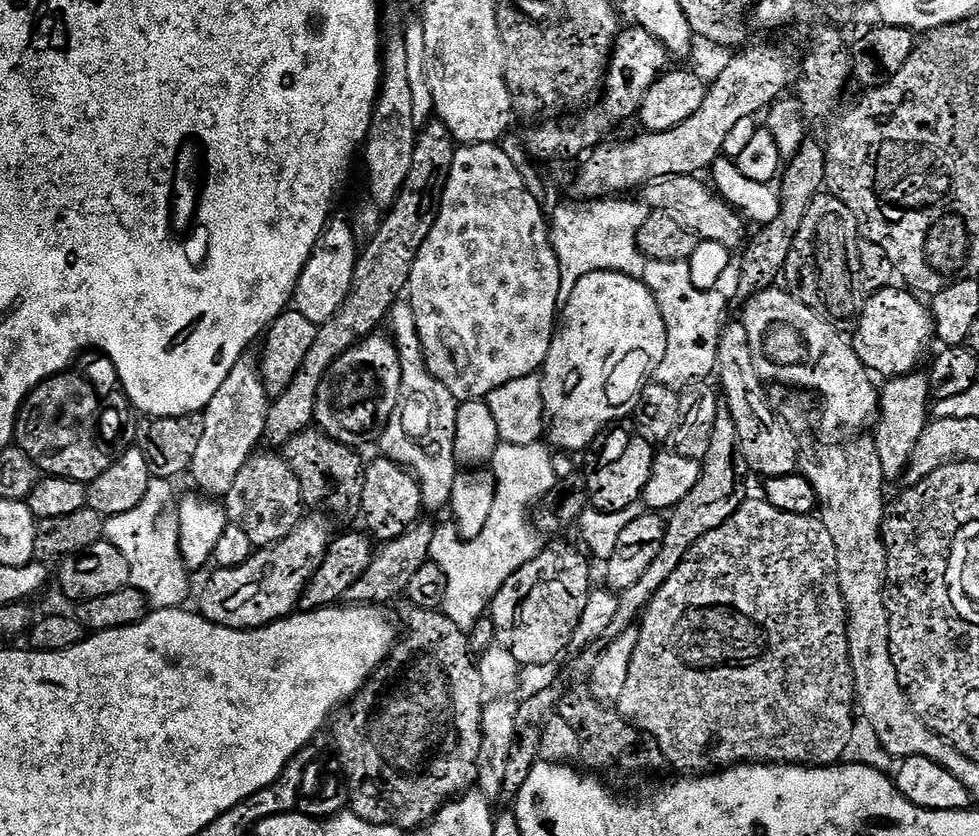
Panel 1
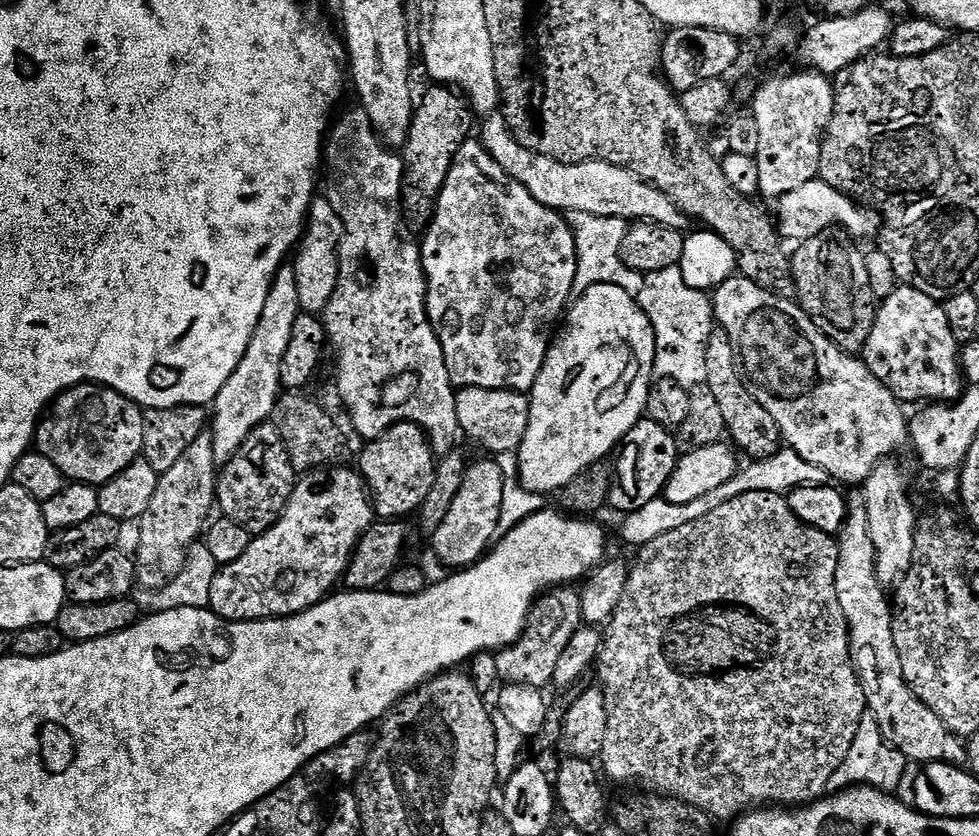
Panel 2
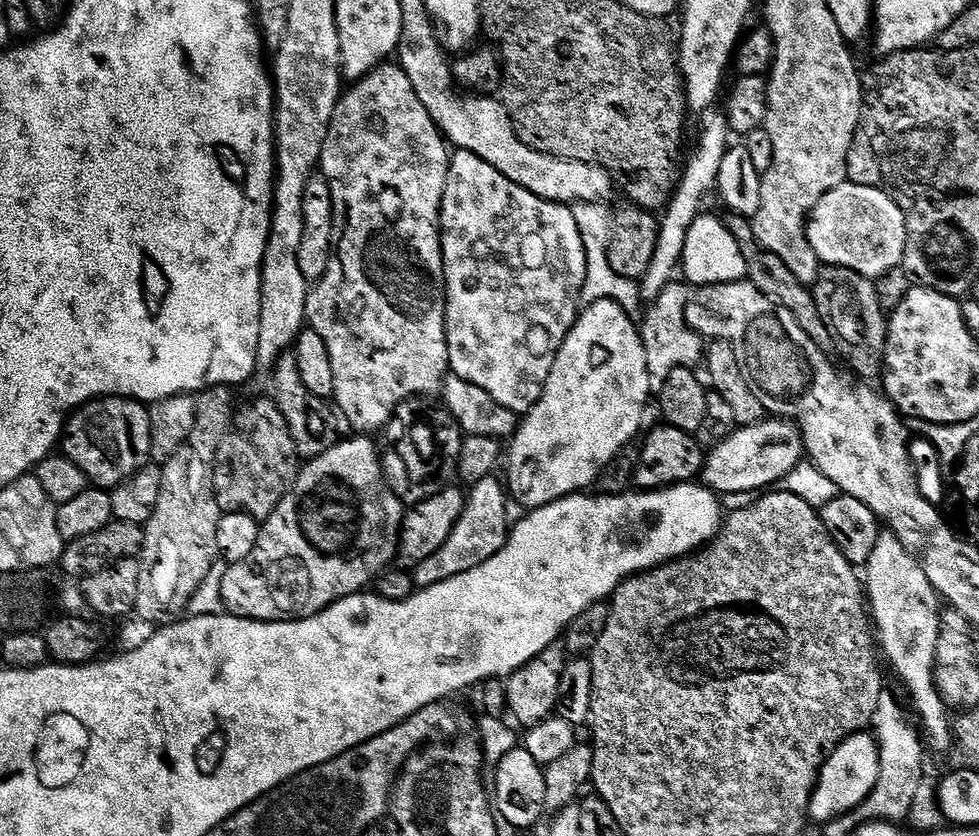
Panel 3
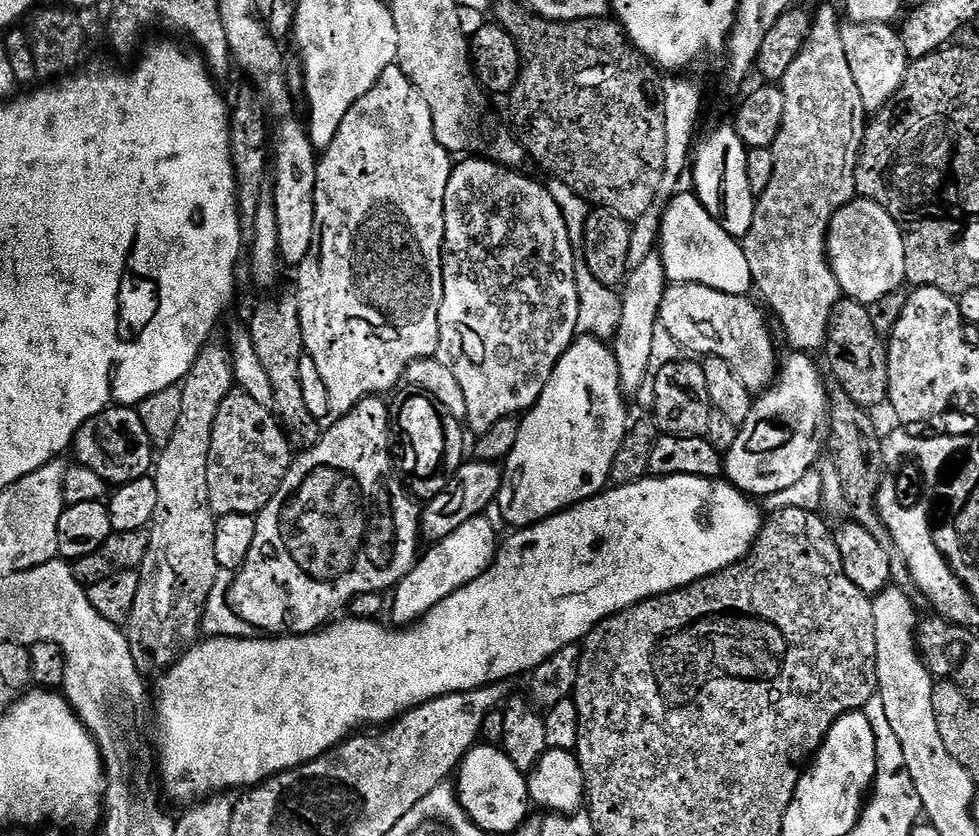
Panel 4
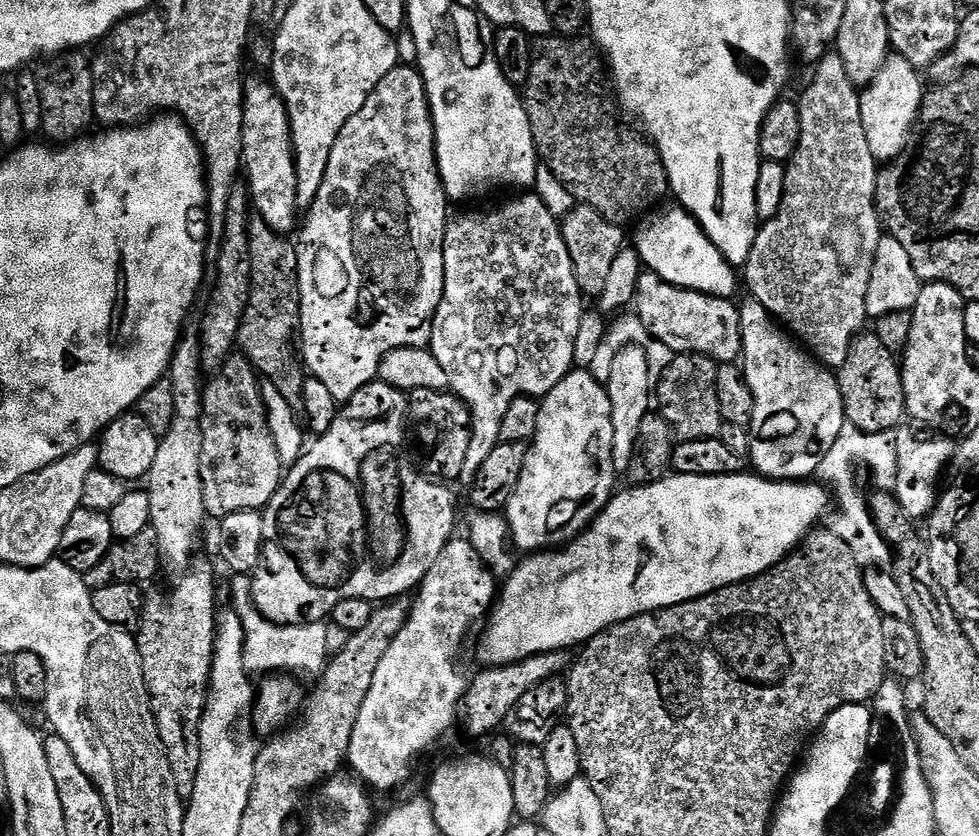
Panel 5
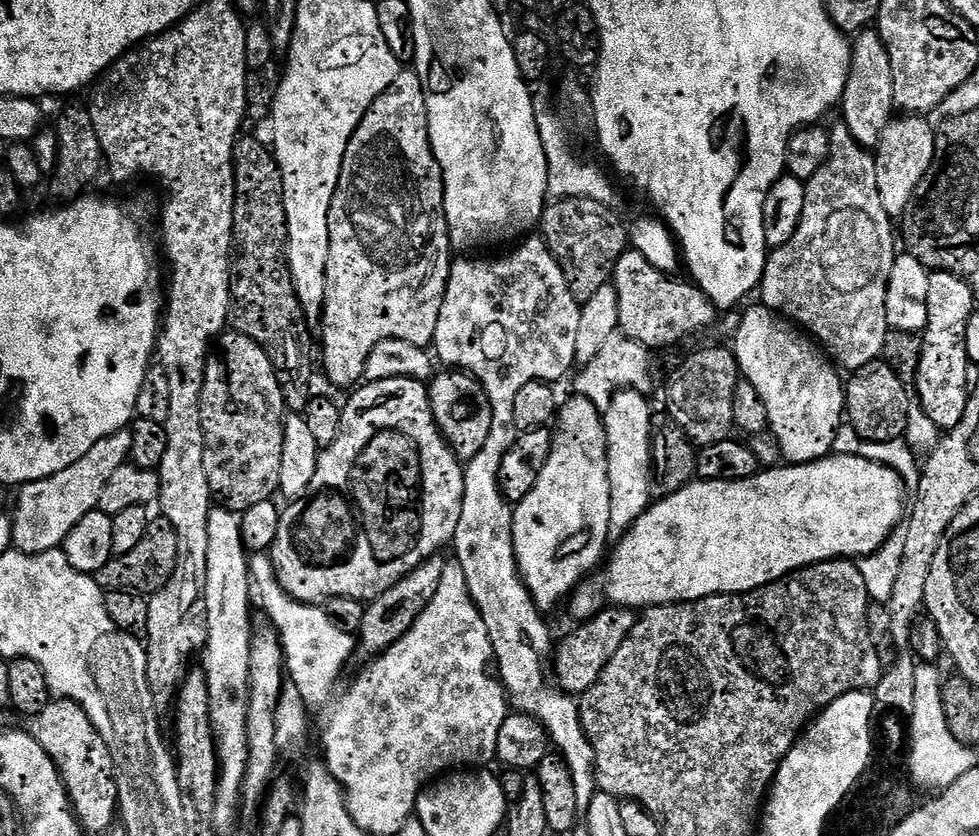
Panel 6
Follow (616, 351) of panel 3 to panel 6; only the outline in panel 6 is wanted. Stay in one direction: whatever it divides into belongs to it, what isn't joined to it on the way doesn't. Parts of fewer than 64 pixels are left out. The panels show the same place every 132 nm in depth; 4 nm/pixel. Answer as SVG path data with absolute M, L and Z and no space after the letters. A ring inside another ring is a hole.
M573 395L571 399L559 405L554 421L552 453L546 466L542 466L542 474L538 474L534 490L530 490L530 494L526 494L526 498L515 505L512 513L514 554L520 579L532 593L532 600L537 608L544 614L571 597L585 577L595 570L596 563L605 559L606 549L610 544L610 484L607 482L604 418L601 409L592 405L585 396Z

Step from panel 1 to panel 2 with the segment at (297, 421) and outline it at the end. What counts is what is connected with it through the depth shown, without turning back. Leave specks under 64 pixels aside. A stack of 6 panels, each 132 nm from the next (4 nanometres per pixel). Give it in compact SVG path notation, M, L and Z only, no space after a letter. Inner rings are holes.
M433 83L431 87L425 90L424 97L421 100L419 97L418 103L415 105L410 134L402 149L404 157L402 208L407 219L409 216L410 219L417 220L421 226L427 225L431 221L436 210L436 199L440 197L440 191L446 182L446 174L450 174L450 166L454 162L458 150L462 150L464 143L473 135L472 120L474 121L474 113L467 99L457 89L446 84Z

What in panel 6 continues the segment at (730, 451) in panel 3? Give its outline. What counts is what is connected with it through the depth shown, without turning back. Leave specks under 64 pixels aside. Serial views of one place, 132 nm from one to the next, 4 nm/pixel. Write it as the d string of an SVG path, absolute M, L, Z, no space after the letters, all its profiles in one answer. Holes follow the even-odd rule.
M760 302L745 310L736 328L734 351L741 377L749 380L754 390L758 390L766 406L770 434L776 439L781 457L793 465L809 464L829 455L833 451L836 431L846 416L846 384L833 361L807 335L801 334L783 316L771 312Z

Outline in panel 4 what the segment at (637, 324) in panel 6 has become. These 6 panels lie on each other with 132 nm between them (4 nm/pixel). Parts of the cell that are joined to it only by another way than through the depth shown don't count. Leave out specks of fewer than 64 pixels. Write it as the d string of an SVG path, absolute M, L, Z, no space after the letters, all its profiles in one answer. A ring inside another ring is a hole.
M672 284L662 298L659 327L689 353L701 352L725 360L750 394L767 392L777 379L776 344L768 320L748 296L726 294L701 284Z

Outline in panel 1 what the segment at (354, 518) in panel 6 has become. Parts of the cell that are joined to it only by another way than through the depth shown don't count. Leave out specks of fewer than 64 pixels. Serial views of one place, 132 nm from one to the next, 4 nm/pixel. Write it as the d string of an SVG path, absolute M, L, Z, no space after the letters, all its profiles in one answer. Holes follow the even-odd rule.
M309 515L282 542L253 551L252 557L242 562L242 566L216 568L204 584L199 615L227 628L265 628L267 624L293 615L300 596L310 578L314 578L322 558L328 553L328 545L334 539L334 531L327 522L323 515Z

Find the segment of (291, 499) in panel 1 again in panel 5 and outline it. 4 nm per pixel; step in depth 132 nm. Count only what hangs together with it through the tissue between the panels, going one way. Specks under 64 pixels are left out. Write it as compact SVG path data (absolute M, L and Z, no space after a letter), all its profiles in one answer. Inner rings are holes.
M233 354L225 360L219 373L209 380L212 381L209 384L207 381L204 388L204 405L200 419L202 426L200 473L205 513L209 517L223 518L235 512L260 512L268 507L274 494L279 490L282 479L278 449L274 446L274 434L270 434L268 412L264 409L264 395L260 392L261 377L247 356Z

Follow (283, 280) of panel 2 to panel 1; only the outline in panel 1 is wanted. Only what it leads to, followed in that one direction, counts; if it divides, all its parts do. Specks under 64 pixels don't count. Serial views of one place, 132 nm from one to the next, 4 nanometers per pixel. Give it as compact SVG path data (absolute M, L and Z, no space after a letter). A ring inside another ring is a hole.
M246 354L238 358L234 370L218 386L218 394L210 398L208 407L204 409L204 429L202 443L194 453L194 462L190 469L190 477L197 484L199 491L205 496L222 498L234 486L234 478L238 478L238 470L246 466L253 452L261 447L266 430L266 418L270 397L264 389L264 380L260 376L258 360L255 355Z

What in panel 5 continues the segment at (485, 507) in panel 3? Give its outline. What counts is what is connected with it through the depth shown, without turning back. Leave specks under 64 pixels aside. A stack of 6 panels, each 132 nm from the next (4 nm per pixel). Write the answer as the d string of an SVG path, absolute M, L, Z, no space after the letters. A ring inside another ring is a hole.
M453 538L442 550L438 562L430 566L426 578L420 583L418 595L412 600L412 614L406 626L394 638L386 658L378 662L378 674L374 674L374 686L362 702L362 711L358 713L358 722L354 722L354 734L350 738L350 750L346 761L347 767L369 789L377 788L388 792L399 784L404 784L412 776L412 767L423 752L428 752L448 731L452 723L457 723L458 709L464 694L470 687L469 677L464 677L456 659L464 648L464 639L468 631L475 626L476 620L483 621L489 615L497 595L498 586L488 567L480 561L480 555L467 538Z

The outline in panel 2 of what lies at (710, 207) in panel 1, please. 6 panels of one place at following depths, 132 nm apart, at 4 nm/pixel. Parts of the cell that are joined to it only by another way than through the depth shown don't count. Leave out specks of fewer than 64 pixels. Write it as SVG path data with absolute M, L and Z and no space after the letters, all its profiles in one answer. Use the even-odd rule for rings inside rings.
M493 114L483 121L484 129L478 132L484 149L538 202L548 208L555 208L561 214L581 212L602 218L622 218L629 222L661 224L667 228L687 229L690 218L662 190L646 180L641 180L628 168L607 164L601 160L587 160L581 164L563 164L554 158L546 158L526 146L519 144L506 126L503 115Z

